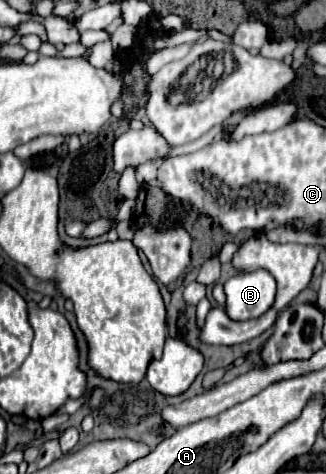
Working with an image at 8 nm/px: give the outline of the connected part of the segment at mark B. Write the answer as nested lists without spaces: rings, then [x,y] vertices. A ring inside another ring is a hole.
[[[265,269],[237,273],[225,281],[225,295],[225,313],[231,321],[259,319],[275,301],[275,279]]]

